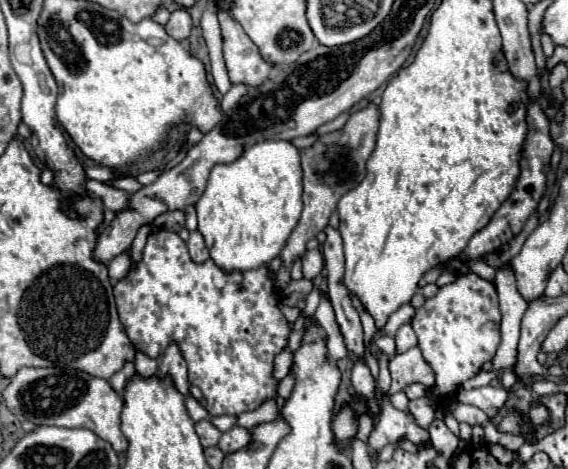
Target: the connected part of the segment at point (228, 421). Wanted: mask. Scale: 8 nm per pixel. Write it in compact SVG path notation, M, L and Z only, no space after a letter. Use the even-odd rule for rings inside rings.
M220 415L220 417L212 417L212 423L220 429L220 431L228 431L236 425L236 415Z

